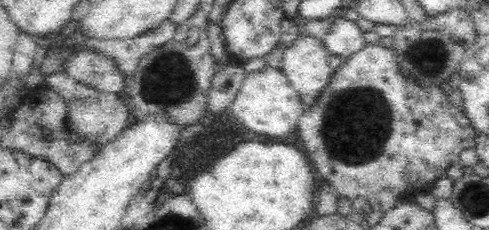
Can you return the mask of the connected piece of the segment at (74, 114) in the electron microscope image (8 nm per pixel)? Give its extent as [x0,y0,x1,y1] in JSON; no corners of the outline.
[41,73,129,143]

